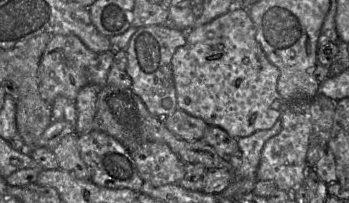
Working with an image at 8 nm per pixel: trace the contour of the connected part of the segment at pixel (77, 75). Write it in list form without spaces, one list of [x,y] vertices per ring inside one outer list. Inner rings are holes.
[[[73,34],[52,35],[39,63],[39,92],[48,103],[63,96],[75,102],[79,91],[88,84],[102,88],[107,85],[107,76],[114,61],[115,50],[97,53],[90,50]]]

